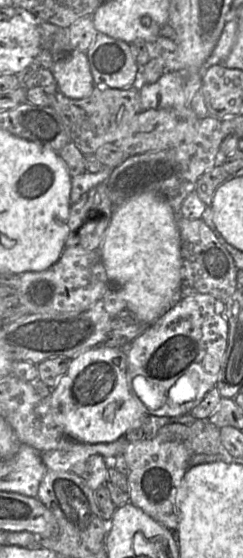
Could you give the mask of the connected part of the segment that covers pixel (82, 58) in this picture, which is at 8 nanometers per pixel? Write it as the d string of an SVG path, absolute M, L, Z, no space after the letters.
M72 50L67 56L56 57L50 70L58 91L71 99L84 99L91 95L94 82L85 52Z

